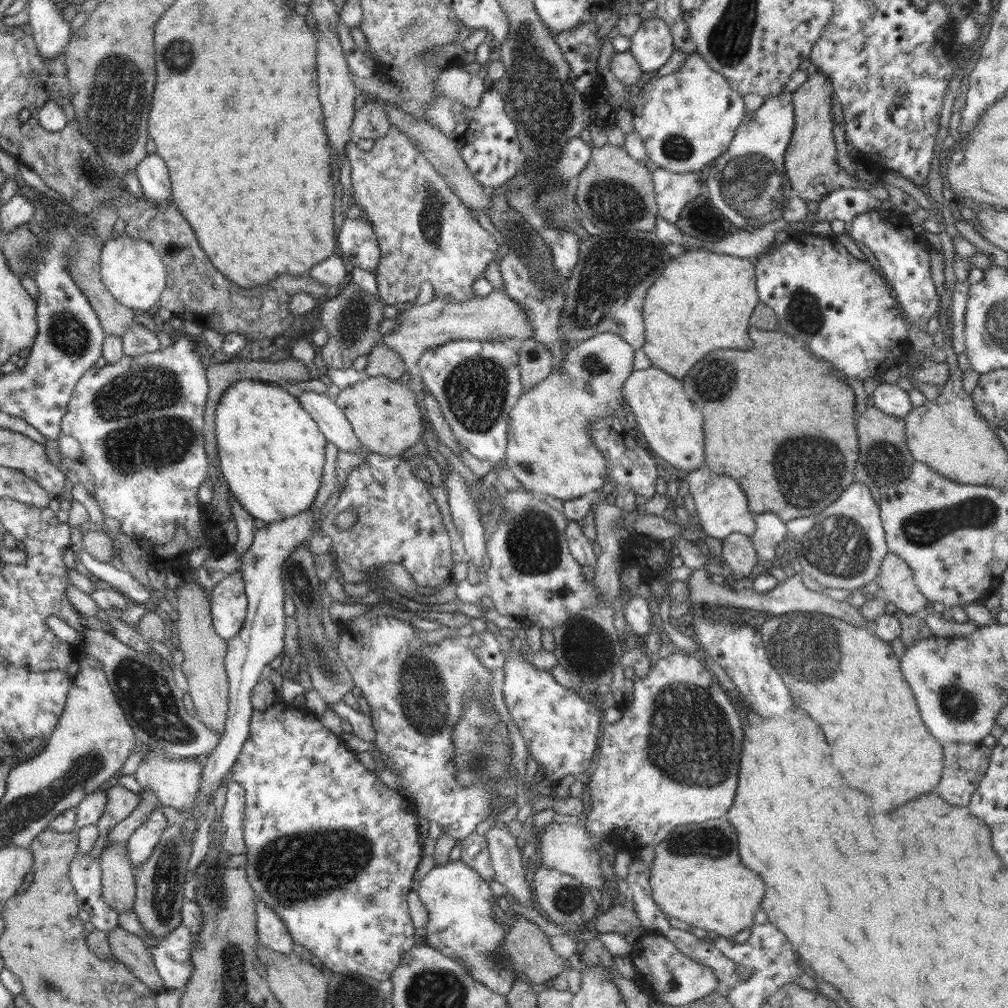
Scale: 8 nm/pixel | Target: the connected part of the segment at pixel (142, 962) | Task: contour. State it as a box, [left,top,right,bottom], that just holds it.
[107,925,164,992]

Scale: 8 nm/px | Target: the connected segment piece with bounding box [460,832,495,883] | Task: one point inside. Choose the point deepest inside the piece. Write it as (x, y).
(474, 851)

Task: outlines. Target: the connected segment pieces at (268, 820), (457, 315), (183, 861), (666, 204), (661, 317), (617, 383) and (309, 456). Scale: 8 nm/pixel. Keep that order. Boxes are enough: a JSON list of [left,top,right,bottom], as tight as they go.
[[231,700,423,981],[380,286,533,372],[132,824,192,941],[652,167,704,226],[642,248,758,380],[504,332,634,501],[215,380,326,521]]

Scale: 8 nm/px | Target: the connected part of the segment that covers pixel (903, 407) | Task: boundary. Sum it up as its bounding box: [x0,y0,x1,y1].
[873,382,913,419]

